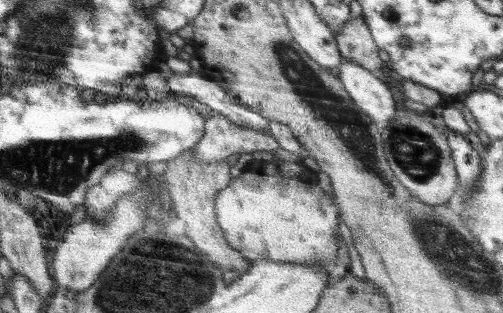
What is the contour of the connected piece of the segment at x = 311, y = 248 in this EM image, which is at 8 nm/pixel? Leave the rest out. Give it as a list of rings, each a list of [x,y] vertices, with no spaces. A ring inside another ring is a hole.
[[[273,157],[268,158],[268,163],[260,161],[260,173],[246,171],[244,175],[239,175],[218,193],[215,213],[227,242],[230,245],[236,245],[234,249],[244,253],[244,257],[252,263],[269,260],[298,263],[298,265],[316,265],[328,270],[334,266],[337,259],[339,246],[336,235],[339,233],[338,215],[340,215],[337,201],[318,186],[316,173],[306,168],[302,160],[298,164]]]

